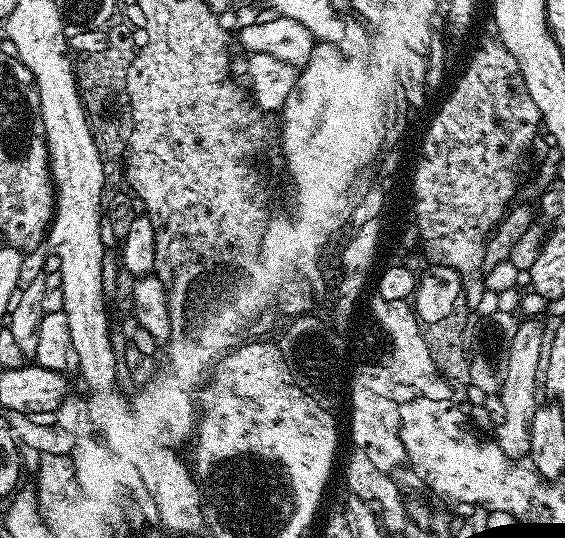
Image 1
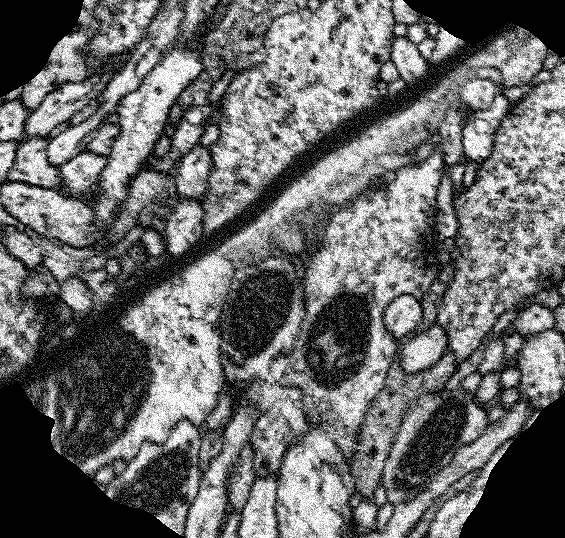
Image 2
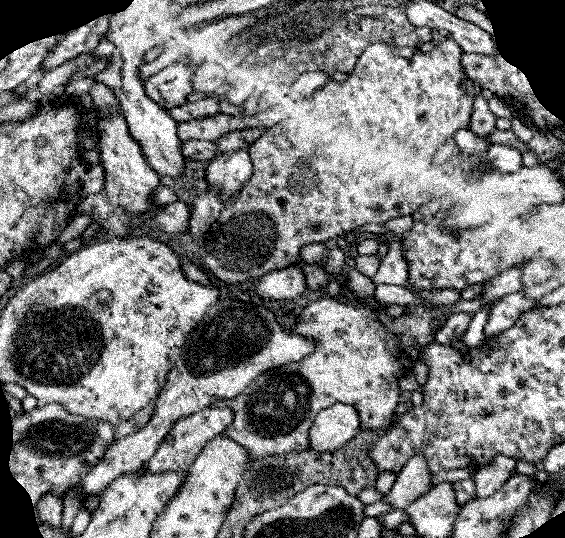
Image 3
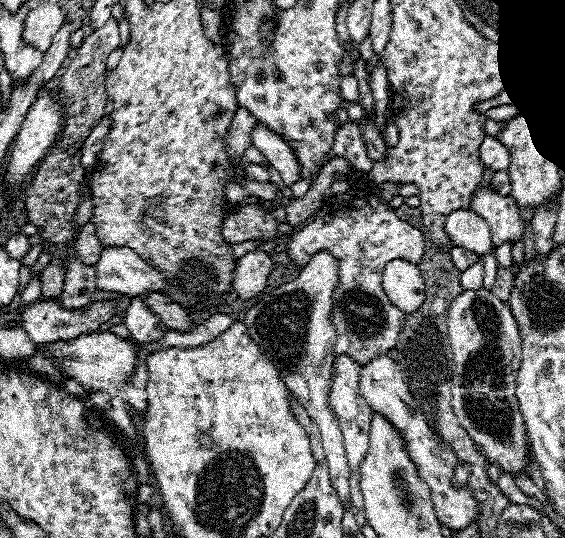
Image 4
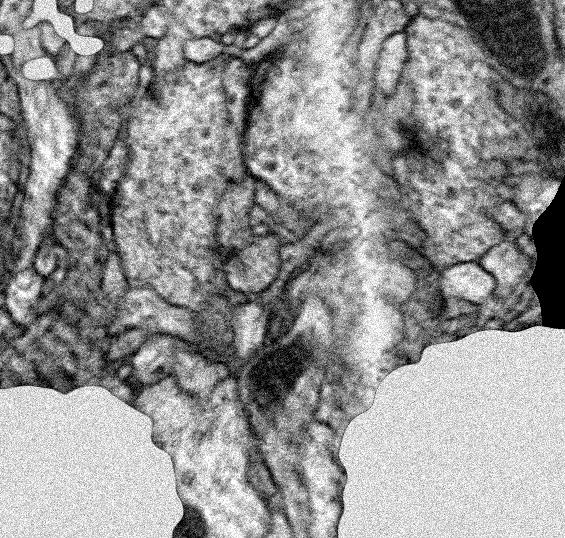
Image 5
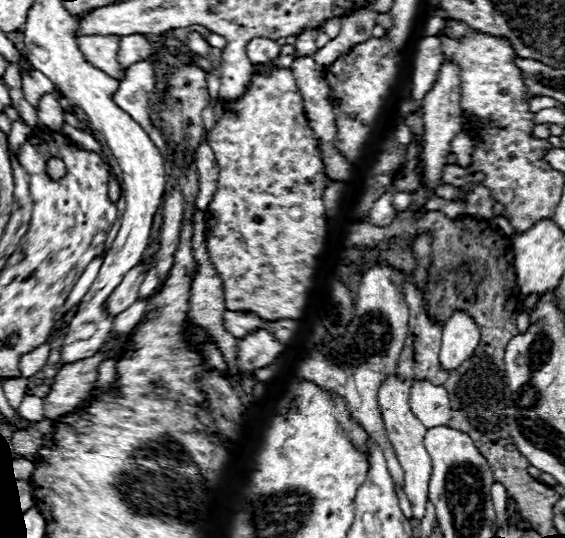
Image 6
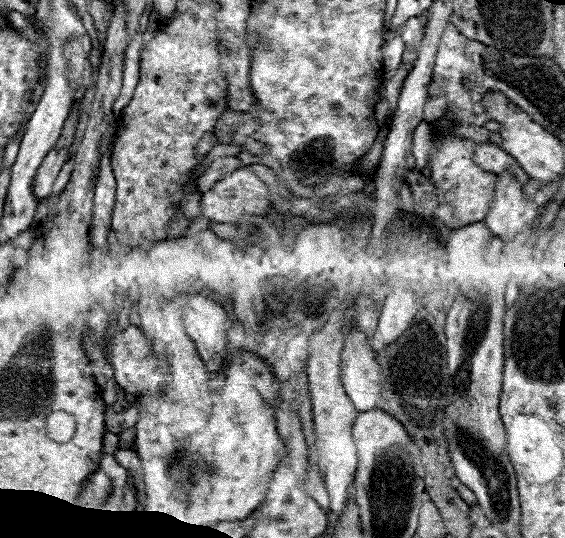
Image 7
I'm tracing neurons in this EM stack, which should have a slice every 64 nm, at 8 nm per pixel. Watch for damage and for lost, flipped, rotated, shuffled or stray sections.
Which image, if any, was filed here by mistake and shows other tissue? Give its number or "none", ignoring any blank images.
none

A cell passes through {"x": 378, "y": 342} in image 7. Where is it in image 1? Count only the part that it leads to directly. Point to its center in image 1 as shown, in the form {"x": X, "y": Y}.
{"x": 397, "y": 283}

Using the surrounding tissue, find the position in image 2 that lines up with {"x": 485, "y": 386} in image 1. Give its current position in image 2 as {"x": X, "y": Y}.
{"x": 396, "y": 481}

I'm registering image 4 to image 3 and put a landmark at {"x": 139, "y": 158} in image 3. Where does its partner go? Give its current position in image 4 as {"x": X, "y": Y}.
{"x": 69, "y": 339}

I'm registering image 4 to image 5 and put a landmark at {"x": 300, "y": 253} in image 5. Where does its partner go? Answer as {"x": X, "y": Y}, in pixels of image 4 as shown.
{"x": 306, "y": 207}

